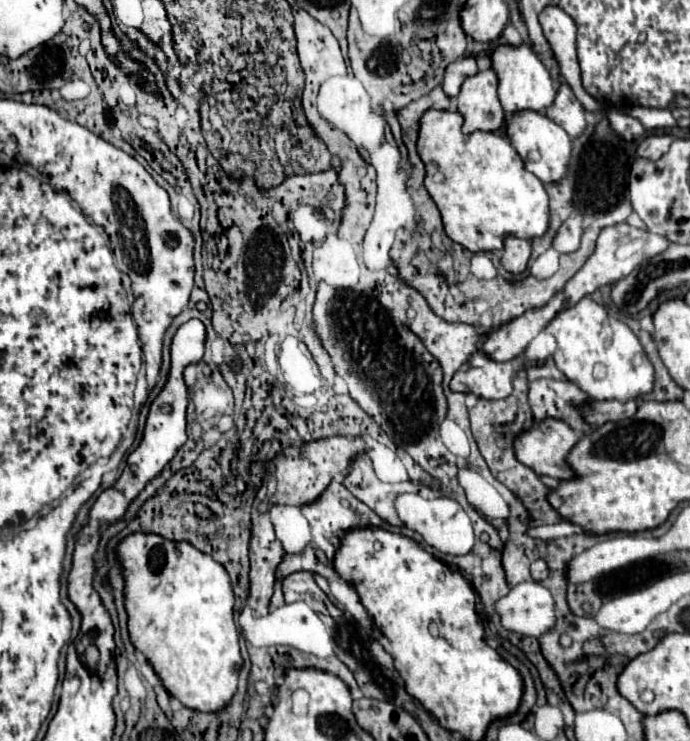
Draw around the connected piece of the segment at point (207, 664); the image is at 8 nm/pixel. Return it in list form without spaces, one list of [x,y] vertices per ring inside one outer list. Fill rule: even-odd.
[[[133,533],[125,539],[119,541],[117,545],[117,557],[121,561],[121,571],[123,571],[123,595],[125,595],[125,611],[127,611],[127,627],[129,627],[129,637],[131,637],[131,643],[135,645],[137,651],[141,651],[149,665],[153,667],[153,671],[161,677],[165,689],[177,697],[185,707],[189,709],[197,709],[197,711],[219,711],[223,709],[233,693],[237,691],[237,671],[239,667],[243,665],[243,659],[241,659],[241,653],[239,653],[239,631],[235,627],[235,621],[233,621],[233,603],[235,603],[235,597],[233,597],[233,589],[231,589],[231,581],[229,581],[229,575],[225,571],[225,567],[221,563],[217,563],[215,559],[211,559],[211,555],[207,553],[201,553],[197,547],[193,547],[191,543],[183,543],[183,541],[169,541],[169,539],[163,539],[161,535],[155,535],[155,533]]]

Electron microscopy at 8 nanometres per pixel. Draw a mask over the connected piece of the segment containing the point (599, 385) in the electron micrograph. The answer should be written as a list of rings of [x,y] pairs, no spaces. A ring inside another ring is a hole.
[[[583,297],[573,307],[559,311],[545,331],[557,339],[557,349],[553,353],[555,365],[591,399],[629,401],[653,389],[653,365],[649,359],[643,357],[641,363],[635,363],[635,355],[643,353],[635,333],[623,321],[611,317],[605,307],[591,297]]]

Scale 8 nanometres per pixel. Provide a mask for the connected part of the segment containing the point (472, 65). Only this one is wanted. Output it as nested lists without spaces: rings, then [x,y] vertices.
[[[461,57],[461,59],[457,59],[455,63],[451,63],[451,65],[445,69],[443,91],[445,91],[449,97],[457,97],[463,81],[465,81],[467,77],[475,75],[477,71],[479,71],[479,69],[477,69],[477,63],[475,63],[473,57]]]

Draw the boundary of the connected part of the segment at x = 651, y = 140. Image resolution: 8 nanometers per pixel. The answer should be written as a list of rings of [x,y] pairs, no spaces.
[[[649,135],[639,143],[637,155],[651,159],[651,161],[657,161],[661,155],[665,155],[669,151],[671,141],[673,141],[671,135]]]

